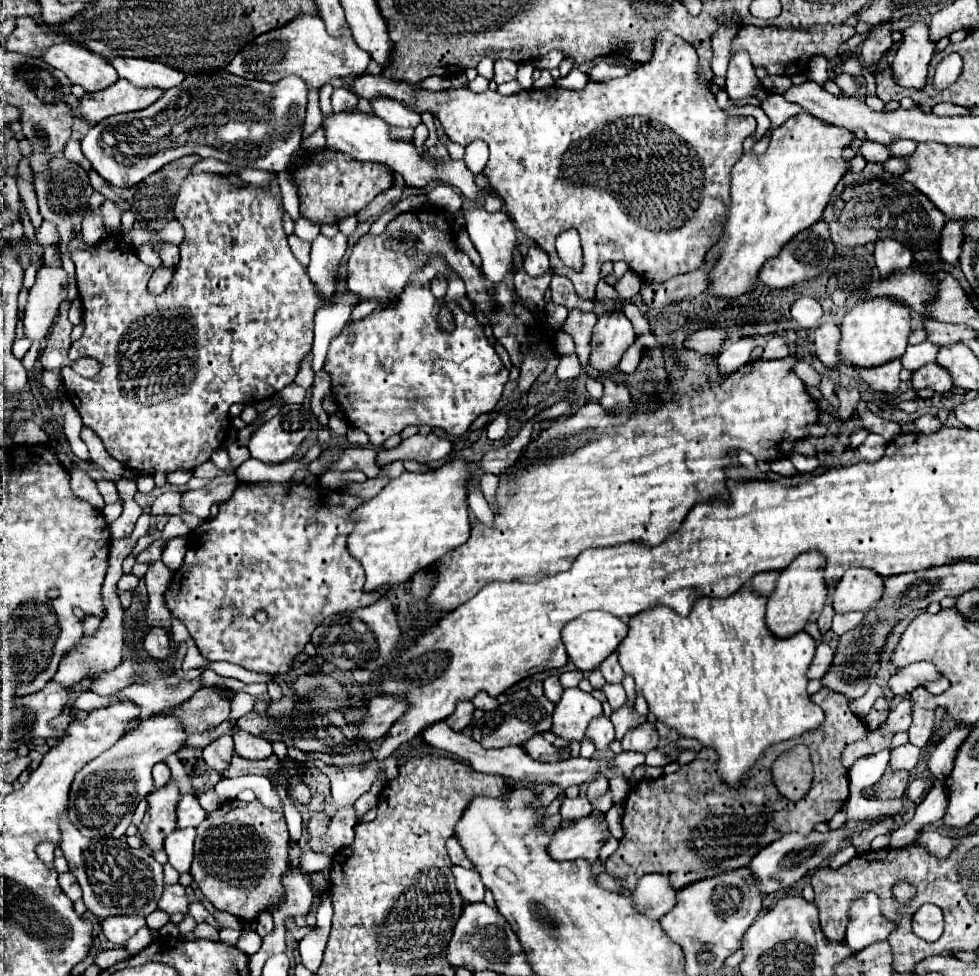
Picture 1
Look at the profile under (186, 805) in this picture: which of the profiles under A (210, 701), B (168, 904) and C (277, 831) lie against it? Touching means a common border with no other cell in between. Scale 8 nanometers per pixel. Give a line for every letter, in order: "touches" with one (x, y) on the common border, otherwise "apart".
A: apart
B: apart
C: touches (202, 820)

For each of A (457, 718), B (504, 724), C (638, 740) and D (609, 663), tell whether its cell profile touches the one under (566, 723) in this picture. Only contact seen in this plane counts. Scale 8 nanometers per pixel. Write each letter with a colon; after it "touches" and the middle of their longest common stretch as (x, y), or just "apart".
A: apart
B: touches (552, 717)
C: apart
D: apart

